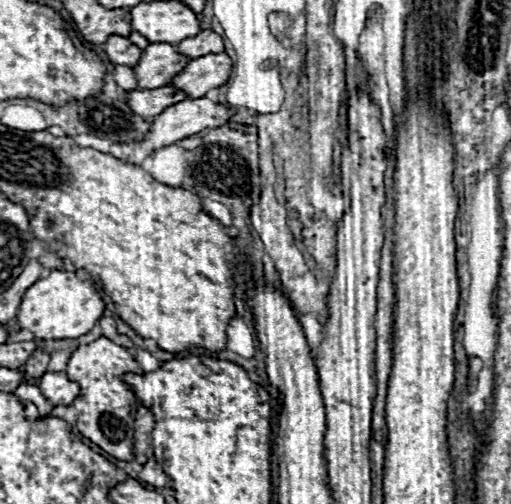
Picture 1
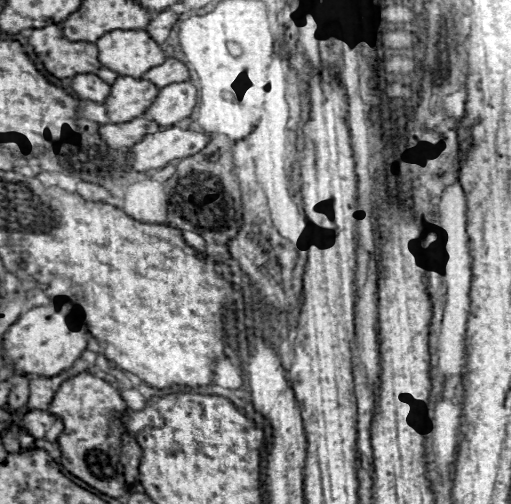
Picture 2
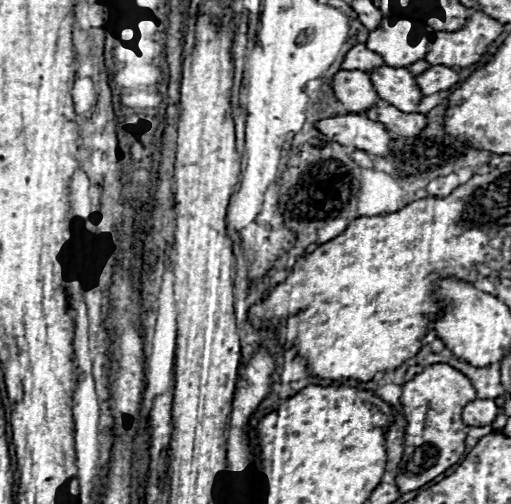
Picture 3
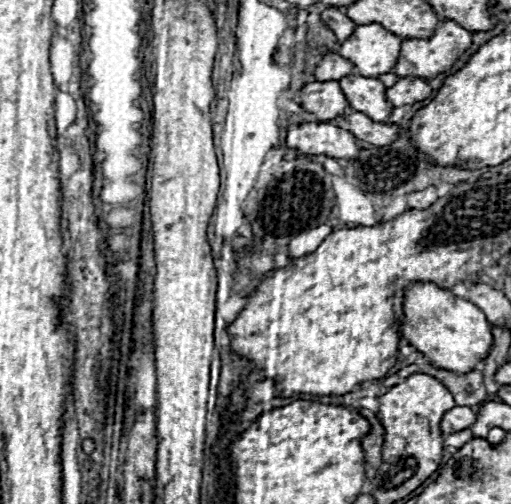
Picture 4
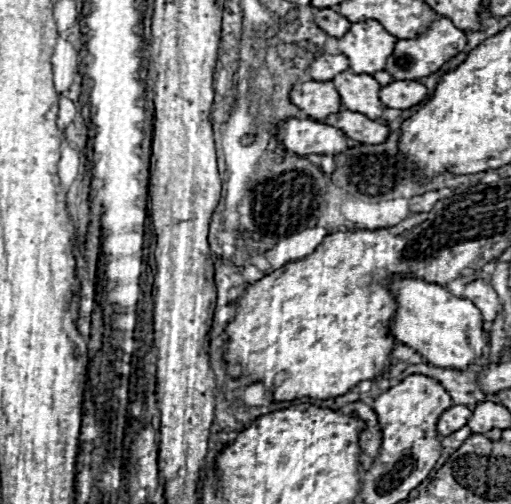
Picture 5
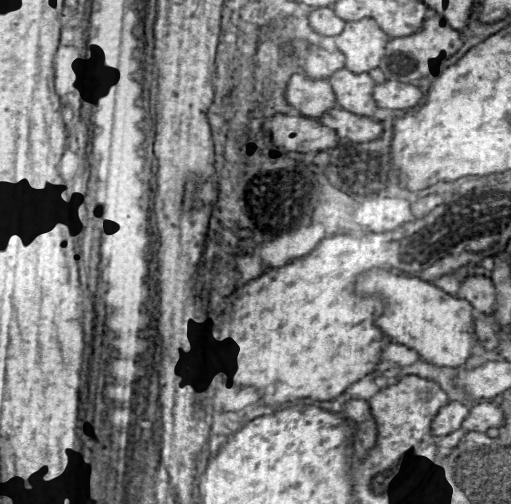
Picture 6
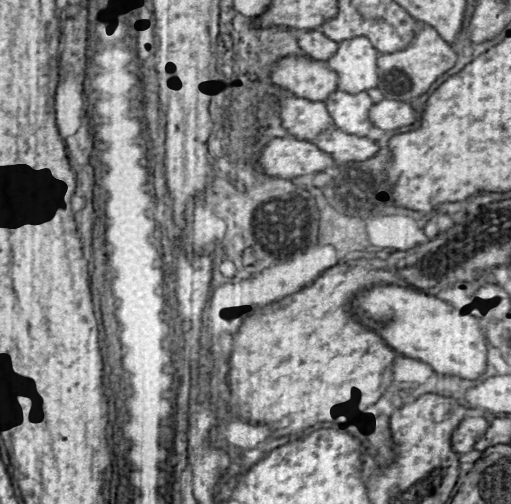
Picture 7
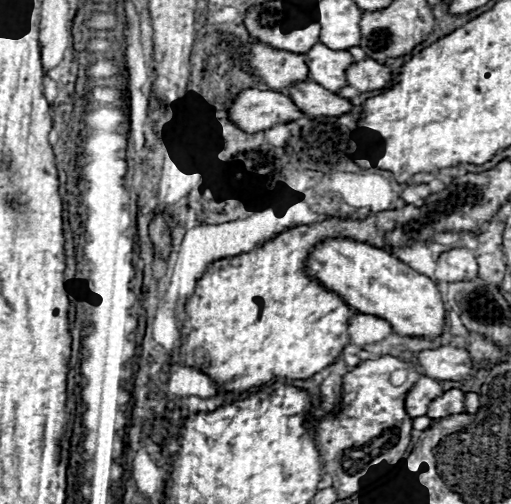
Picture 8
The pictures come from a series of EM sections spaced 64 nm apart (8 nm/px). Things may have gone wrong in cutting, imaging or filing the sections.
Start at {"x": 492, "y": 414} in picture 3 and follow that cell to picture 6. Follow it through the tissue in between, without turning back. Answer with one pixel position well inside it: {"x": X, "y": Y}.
{"x": 449, "y": 420}

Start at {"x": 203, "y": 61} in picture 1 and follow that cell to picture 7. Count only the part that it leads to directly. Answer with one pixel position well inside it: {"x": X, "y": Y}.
{"x": 304, "y": 120}

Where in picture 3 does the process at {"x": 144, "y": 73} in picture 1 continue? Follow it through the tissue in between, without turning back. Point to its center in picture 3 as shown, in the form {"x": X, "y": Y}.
{"x": 397, "y": 86}

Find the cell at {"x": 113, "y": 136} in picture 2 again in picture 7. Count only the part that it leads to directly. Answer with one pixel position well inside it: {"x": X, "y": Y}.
{"x": 341, "y": 147}

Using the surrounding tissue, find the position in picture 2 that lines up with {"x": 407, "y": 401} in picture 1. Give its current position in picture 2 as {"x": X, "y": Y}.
{"x": 389, "y": 419}

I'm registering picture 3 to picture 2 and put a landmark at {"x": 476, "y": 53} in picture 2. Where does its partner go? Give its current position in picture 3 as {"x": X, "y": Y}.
{"x": 58, "y": 37}

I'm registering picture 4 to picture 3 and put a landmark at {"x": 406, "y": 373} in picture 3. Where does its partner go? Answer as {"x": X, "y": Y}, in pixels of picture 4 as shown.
{"x": 387, "y": 384}

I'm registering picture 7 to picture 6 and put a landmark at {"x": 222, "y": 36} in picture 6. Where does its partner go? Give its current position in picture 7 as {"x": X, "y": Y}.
{"x": 221, "y": 67}

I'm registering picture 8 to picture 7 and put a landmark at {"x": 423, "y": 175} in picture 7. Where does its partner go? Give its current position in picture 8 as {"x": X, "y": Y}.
{"x": 402, "y": 137}

